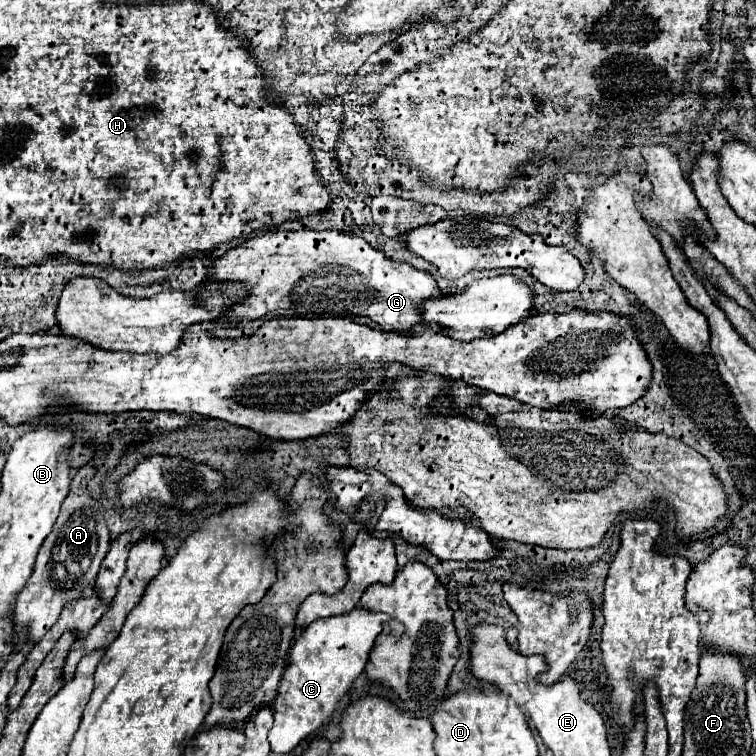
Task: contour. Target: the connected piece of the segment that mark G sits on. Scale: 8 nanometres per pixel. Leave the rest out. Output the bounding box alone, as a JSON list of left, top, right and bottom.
[206,230,444,334]

